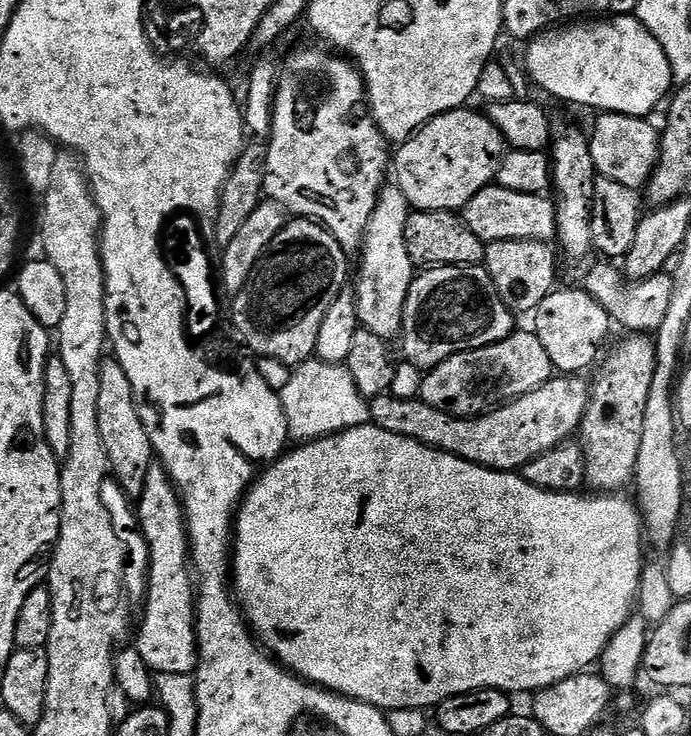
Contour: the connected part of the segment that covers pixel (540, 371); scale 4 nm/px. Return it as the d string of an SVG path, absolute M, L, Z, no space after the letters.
M513 331L505 340L491 344L489 348L480 348L473 353L463 352L451 356L437 368L431 369L420 384L419 399L433 412L452 415L455 419L475 419L483 415L490 407L492 394L488 391L489 380L509 380L517 397L537 392L544 384L554 378L554 369L550 354L538 342L535 331Z

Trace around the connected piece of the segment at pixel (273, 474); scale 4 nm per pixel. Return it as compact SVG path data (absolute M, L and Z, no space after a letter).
M372 426L352 428L349 432L294 448L275 461L269 467L272 469L266 476L261 475L251 485L250 491L245 495L238 509L238 515L234 521L234 596L246 617L247 623L250 625L251 631L254 633L255 639L283 667L299 676L301 681L321 690L327 690L337 696L357 700L361 704L370 704L373 708L381 710L394 708L432 710L443 700L449 700L452 696L461 696L467 692L480 692L483 688L492 688L505 694L513 694L512 692L535 694L545 688L552 688L556 684L561 684L562 681L568 680L571 676L587 673L591 669L588 667L591 664L593 667L604 655L608 643L629 623L628 611L631 608L633 611L634 605L637 603L640 595L641 573L646 568L646 563L644 563L646 544L642 539L641 513L638 511L637 505L627 495L620 494L620 502L618 502L618 494L587 494L588 496L580 497L580 494L570 492L542 492L529 487L525 483L523 475L517 474L515 471L498 472L491 468L461 462L451 455L429 450L411 439L393 438L387 431L377 430Z

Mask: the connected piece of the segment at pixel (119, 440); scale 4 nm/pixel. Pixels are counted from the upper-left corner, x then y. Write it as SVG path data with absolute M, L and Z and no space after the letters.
M105 358L100 362L98 434L102 434L102 446L106 446L108 466L114 480L120 483L120 488L126 495L133 498L139 497L143 493L144 485L150 479L148 467L154 464L154 453L140 421L129 379L114 358Z

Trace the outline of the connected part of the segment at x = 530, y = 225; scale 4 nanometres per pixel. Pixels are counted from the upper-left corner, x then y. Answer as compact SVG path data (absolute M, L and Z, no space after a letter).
M499 186L483 188L470 202L462 209L462 223L469 232L485 245L500 246L505 242L524 242L520 240L552 240L557 239L556 235L556 213L551 203L539 196L526 196L518 192L511 192Z

